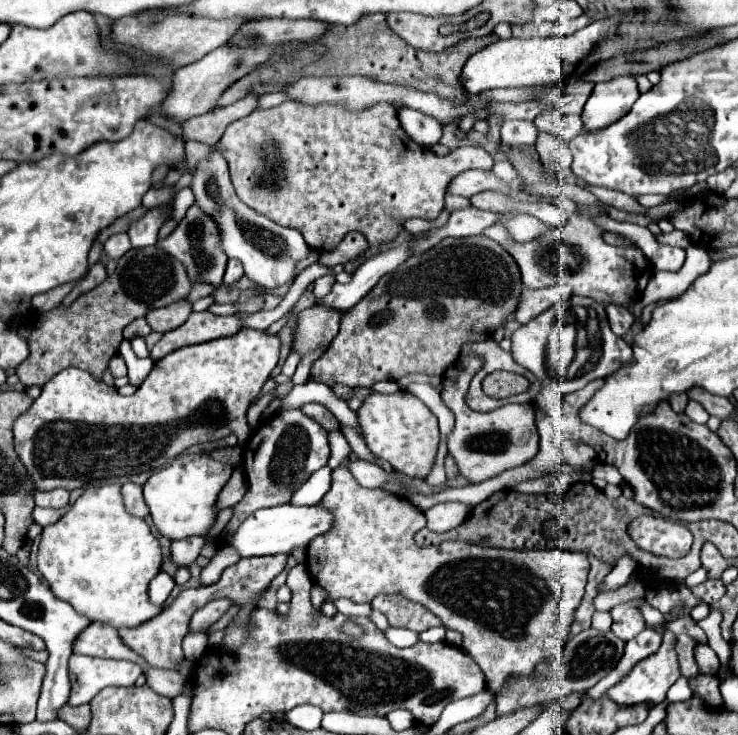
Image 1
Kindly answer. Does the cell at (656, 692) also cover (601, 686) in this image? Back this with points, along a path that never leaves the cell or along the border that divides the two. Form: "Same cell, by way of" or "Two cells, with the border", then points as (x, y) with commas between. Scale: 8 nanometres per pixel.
Two cells, with the border (606, 694), (606, 691), (618, 683), (626, 673), (629, 673), (629, 670), (635, 664), (638, 664), (638, 661), (658, 651), (662, 644), (663, 631)

